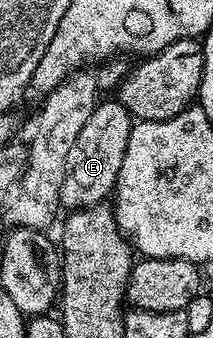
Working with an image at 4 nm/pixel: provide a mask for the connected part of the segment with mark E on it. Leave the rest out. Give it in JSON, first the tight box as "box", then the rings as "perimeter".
{"box":[59,99,133,209],"perimeter":[[[118,99],[104,100],[107,100],[104,104],[103,101],[96,103],[93,114],[89,114],[89,122],[81,126],[81,134],[77,134],[69,150],[67,177],[63,179],[59,195],[59,203],[64,209],[94,208],[102,205],[106,201],[103,199],[112,195],[117,182],[121,158],[125,158],[125,146],[129,142],[133,117]]]}

